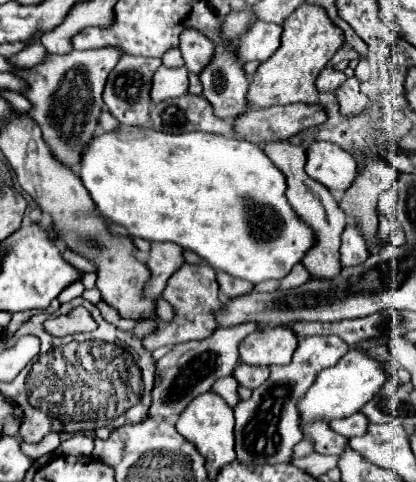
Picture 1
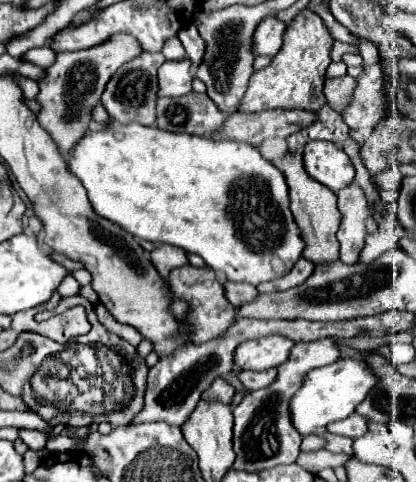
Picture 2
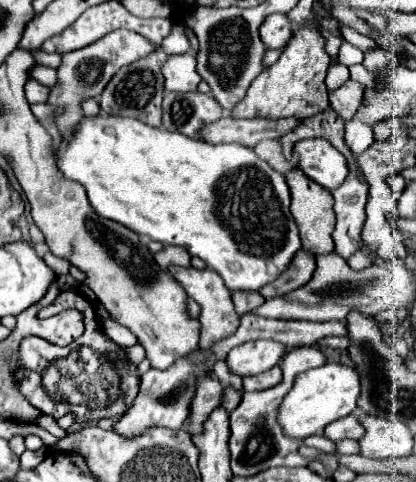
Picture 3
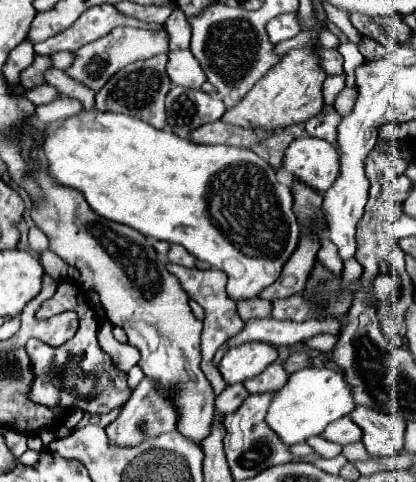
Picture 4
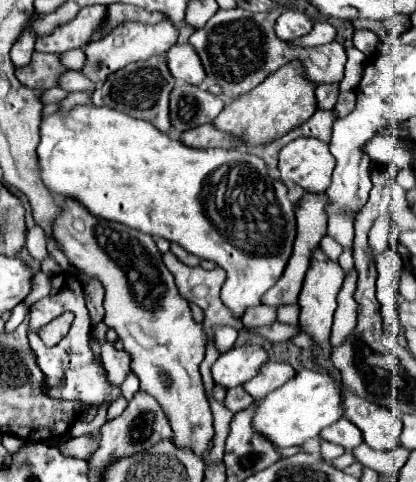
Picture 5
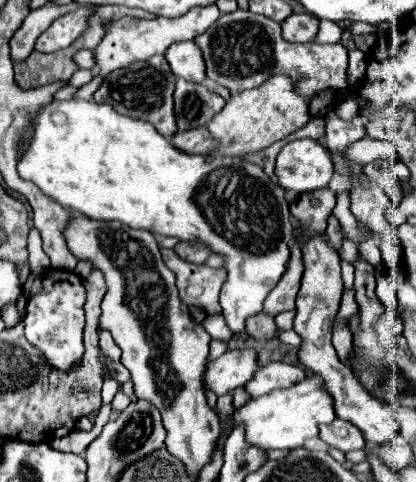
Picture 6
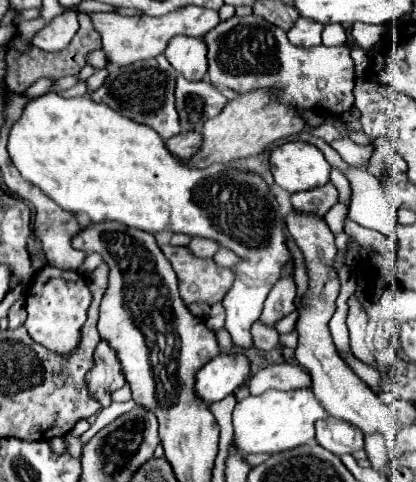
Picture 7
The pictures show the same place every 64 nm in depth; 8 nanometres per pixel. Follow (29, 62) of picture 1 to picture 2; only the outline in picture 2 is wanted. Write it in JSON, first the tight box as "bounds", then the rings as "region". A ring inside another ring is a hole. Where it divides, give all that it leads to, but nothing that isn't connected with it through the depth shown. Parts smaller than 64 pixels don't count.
{"bounds":[20,46,54,68],"region":[[[40,46],[40,48],[32,48],[28,50],[26,54],[20,56],[24,62],[32,62],[32,64],[38,64],[42,68],[48,68],[52,66],[54,62],[54,52],[48,48],[48,46]]]}

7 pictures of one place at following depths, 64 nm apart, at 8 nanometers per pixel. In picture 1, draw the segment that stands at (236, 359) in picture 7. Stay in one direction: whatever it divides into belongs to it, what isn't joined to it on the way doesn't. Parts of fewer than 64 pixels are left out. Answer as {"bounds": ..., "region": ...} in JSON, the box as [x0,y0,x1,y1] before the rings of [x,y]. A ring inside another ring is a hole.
{"bounds":[240,326,298,366],"region":[[[264,326],[242,340],[240,360],[254,366],[288,364],[296,346],[298,336],[290,326]]]}

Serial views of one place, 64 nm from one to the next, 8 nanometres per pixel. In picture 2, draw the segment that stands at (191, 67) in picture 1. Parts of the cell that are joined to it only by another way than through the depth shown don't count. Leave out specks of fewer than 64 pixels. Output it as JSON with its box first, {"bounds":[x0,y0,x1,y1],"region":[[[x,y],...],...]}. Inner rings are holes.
{"bounds":[178,24,204,68],"region":[[[188,24],[188,26],[184,26],[184,28],[180,30],[178,38],[180,38],[180,42],[182,42],[184,50],[186,50],[186,56],[188,56],[190,62],[192,62],[192,66],[194,66],[194,68],[200,66],[200,62],[202,62],[202,58],[204,58],[204,40],[202,40],[198,28],[196,28],[194,24]]]}

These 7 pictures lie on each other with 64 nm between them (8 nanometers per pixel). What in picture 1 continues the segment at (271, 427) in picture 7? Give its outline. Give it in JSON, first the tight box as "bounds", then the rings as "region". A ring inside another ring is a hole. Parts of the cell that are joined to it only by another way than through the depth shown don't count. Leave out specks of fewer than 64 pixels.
{"bounds":[298,350,390,422],"region":[[[350,350],[344,358],[340,358],[338,364],[320,372],[320,376],[316,378],[312,388],[298,402],[300,418],[302,418],[302,422],[346,418],[346,416],[358,412],[368,400],[372,400],[376,396],[376,392],[380,392],[380,388],[388,380],[390,380],[390,372],[386,370],[386,366],[382,362],[378,362],[368,352]]]}

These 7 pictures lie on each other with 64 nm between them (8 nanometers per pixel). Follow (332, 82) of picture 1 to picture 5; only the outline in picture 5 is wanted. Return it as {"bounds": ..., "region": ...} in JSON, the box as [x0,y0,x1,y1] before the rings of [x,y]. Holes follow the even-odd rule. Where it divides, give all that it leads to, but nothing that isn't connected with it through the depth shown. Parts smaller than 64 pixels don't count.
{"bounds":[334,90,356,118],"region":[[[352,90],[350,92],[340,92],[334,112],[336,112],[338,118],[344,118],[354,110],[354,106],[356,106],[356,94]]]}

